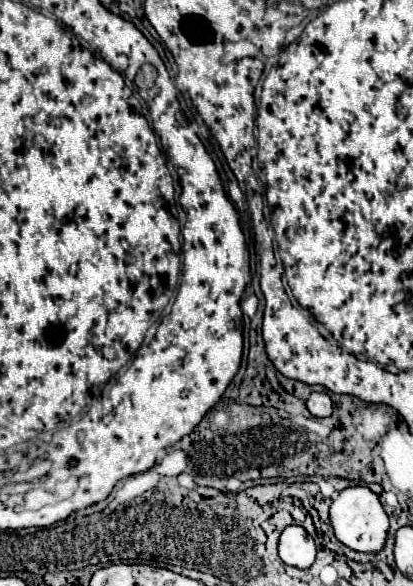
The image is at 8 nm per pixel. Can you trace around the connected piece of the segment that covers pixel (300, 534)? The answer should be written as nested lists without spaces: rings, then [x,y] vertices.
[[[289,525],[279,537],[279,557],[293,567],[309,569],[315,561],[313,537],[301,525]]]

